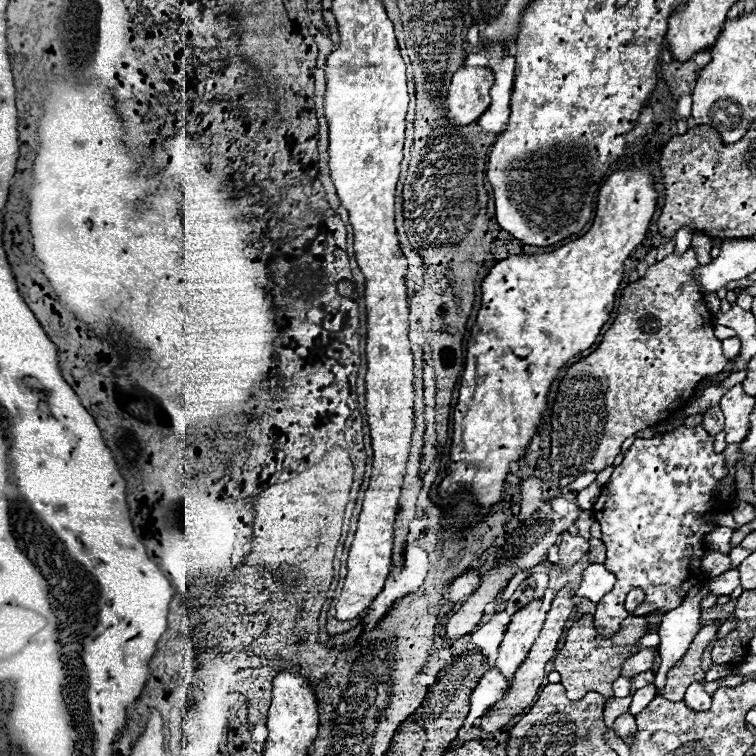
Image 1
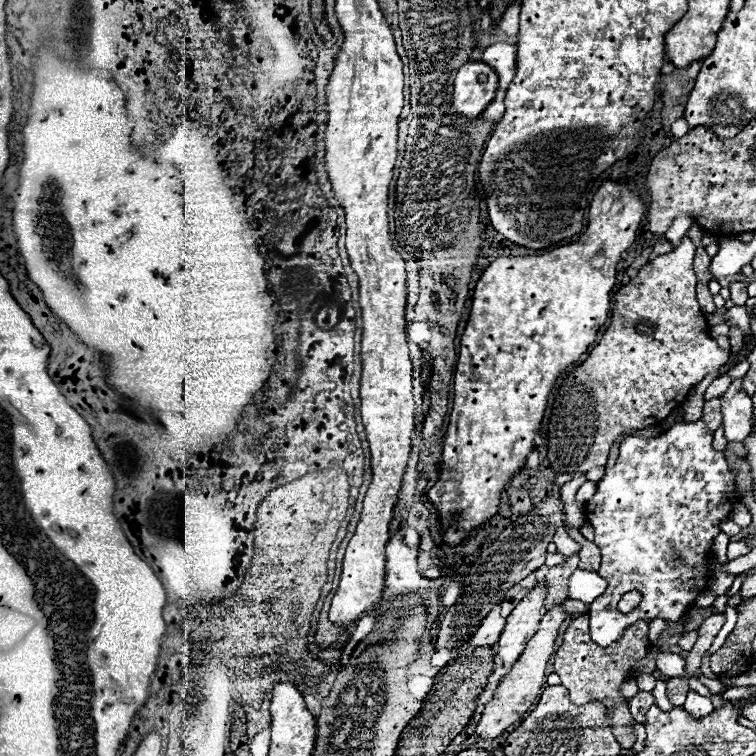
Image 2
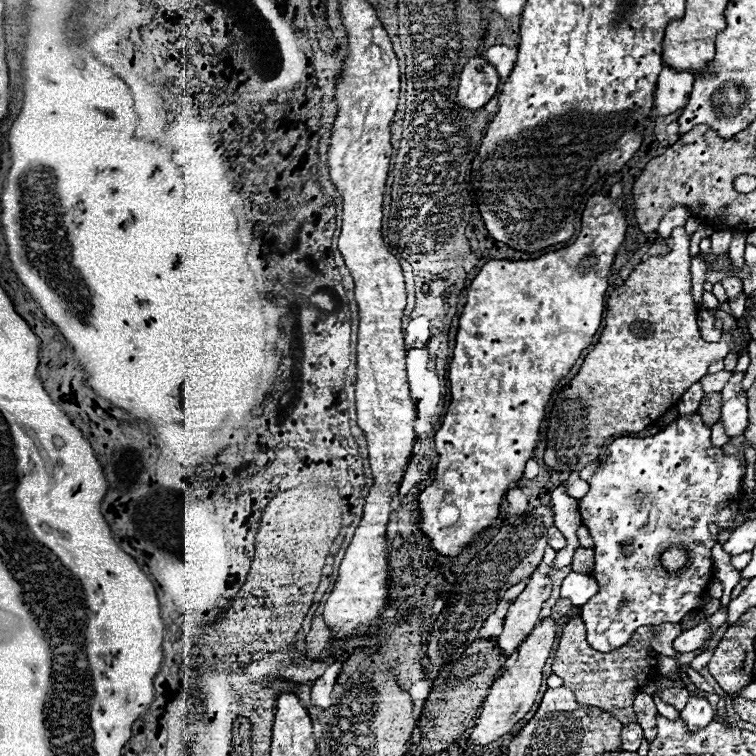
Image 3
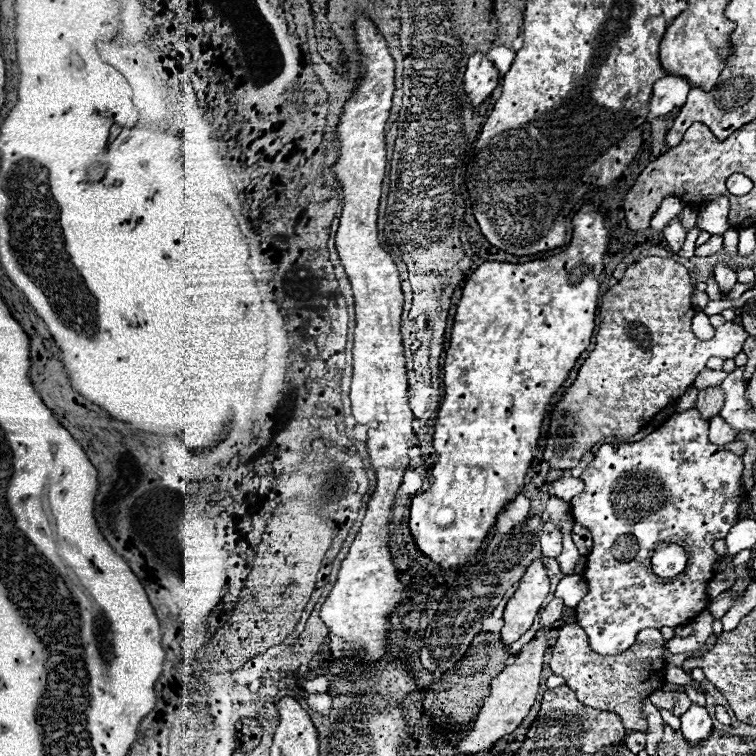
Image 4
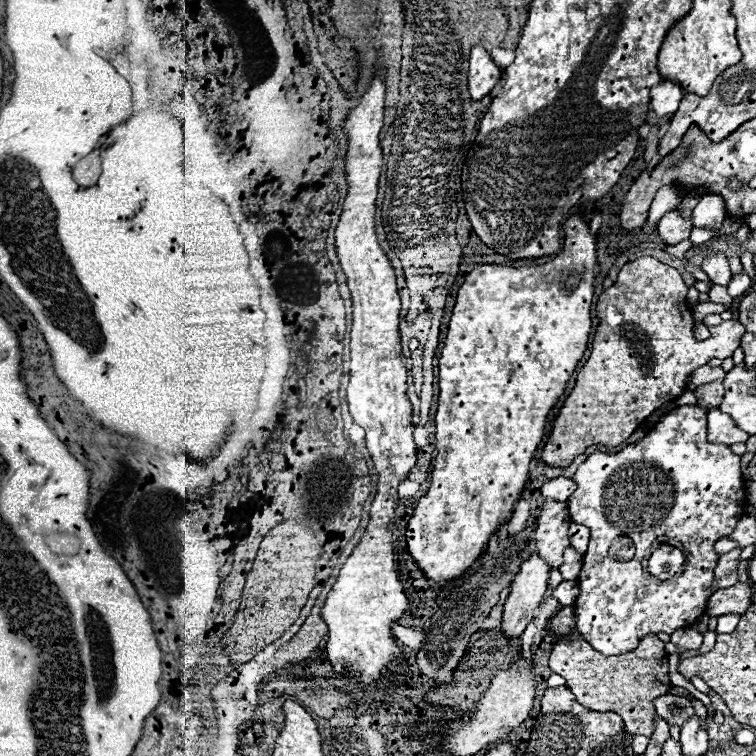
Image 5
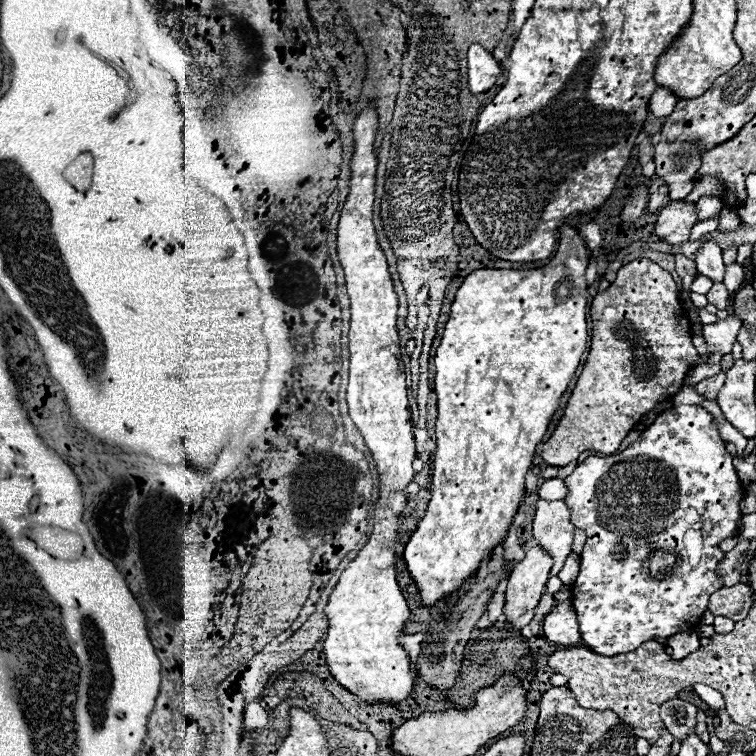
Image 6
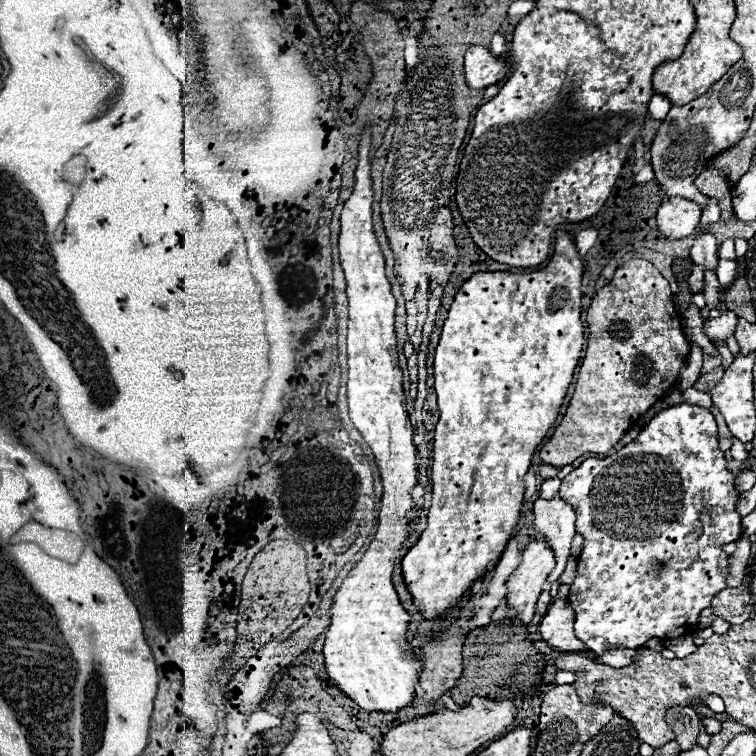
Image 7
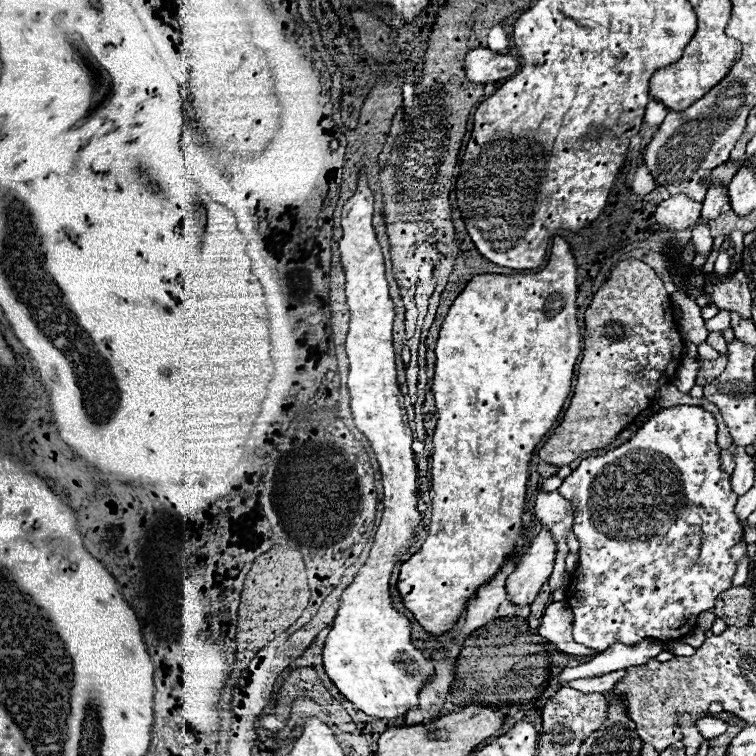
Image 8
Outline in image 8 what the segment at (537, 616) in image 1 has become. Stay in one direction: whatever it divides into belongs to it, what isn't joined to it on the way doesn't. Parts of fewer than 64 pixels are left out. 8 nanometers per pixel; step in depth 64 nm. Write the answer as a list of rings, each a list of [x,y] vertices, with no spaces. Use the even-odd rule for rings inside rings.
[[[542,530],[520,556],[516,570],[506,580],[508,598],[516,606],[532,606],[540,588],[548,582],[554,566],[554,540]]]

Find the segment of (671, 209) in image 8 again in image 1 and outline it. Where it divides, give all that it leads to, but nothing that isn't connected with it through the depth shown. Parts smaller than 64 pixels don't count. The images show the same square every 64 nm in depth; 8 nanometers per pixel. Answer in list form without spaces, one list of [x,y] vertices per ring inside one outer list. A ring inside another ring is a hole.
[[[694,250],[684,256],[670,254],[648,268],[648,272],[622,290],[618,316],[604,334],[598,348],[578,360],[564,374],[552,414],[552,452],[550,462],[560,476],[578,476],[584,472],[600,472],[614,464],[620,446],[628,436],[656,426],[670,412],[682,408],[694,388],[704,378],[712,378],[724,370],[727,359],[722,354],[722,342],[714,336],[712,316],[702,300],[702,292],[692,278],[692,268],[698,266]]]

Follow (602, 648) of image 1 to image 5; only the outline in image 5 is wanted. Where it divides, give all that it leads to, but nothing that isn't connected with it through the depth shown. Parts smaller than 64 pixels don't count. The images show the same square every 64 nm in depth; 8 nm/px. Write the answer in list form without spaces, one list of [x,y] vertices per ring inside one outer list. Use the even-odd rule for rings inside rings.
[[[572,632],[562,636],[554,650],[550,652],[548,666],[554,674],[566,678],[566,686],[574,692],[576,700],[598,712],[616,712],[622,716],[626,732],[650,736],[654,732],[654,698],[670,694],[670,678],[668,678],[668,654],[664,650],[664,642],[652,634],[644,636],[636,650],[630,650],[620,656],[602,656],[590,648],[580,632]]]

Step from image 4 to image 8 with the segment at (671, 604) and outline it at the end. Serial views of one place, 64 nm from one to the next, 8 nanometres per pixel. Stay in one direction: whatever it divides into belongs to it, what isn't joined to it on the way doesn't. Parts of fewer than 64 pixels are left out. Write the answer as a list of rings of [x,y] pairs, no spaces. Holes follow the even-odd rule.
[[[670,406],[656,412],[626,444],[622,444],[616,450],[610,450],[600,456],[588,456],[580,462],[580,466],[564,478],[558,492],[572,502],[576,512],[574,522],[574,534],[580,540],[580,562],[578,568],[572,574],[572,580],[566,590],[566,602],[574,612],[574,640],[596,650],[604,652],[612,644],[626,644],[634,646],[646,638],[656,640],[678,640],[682,636],[688,636],[694,626],[698,614],[712,610],[714,600],[718,592],[724,592],[732,584],[732,576],[736,570],[736,562],[730,558],[728,550],[742,540],[744,528],[734,512],[734,504],[738,500],[738,494],[734,494],[730,486],[730,474],[726,474],[720,466],[720,448],[716,446],[716,420],[710,412],[706,412],[700,406]]]

